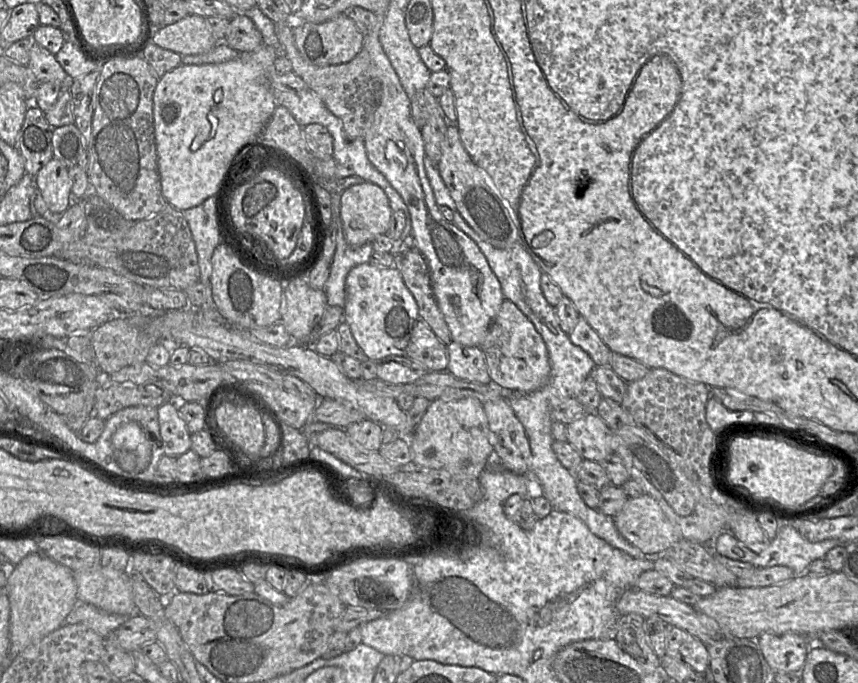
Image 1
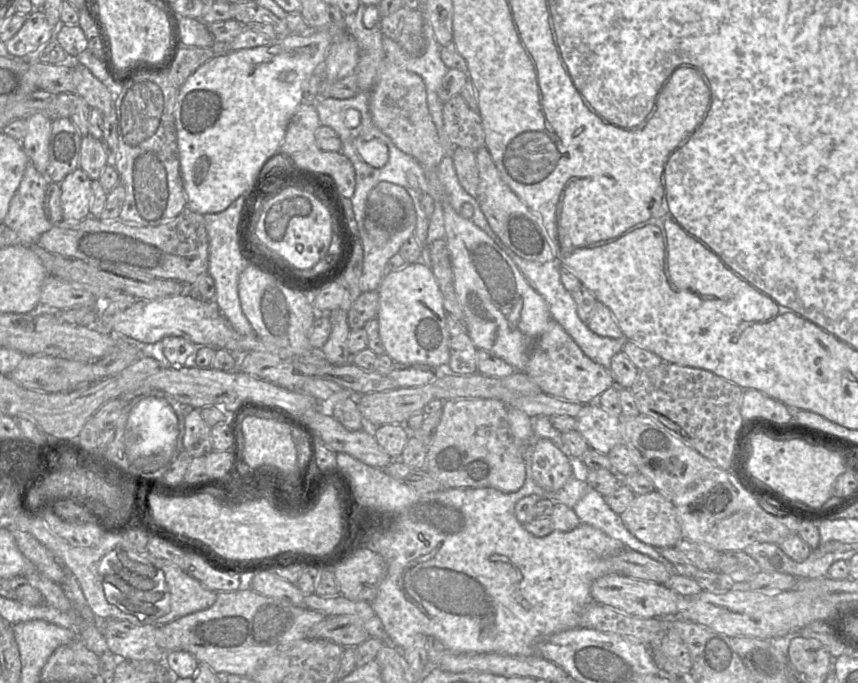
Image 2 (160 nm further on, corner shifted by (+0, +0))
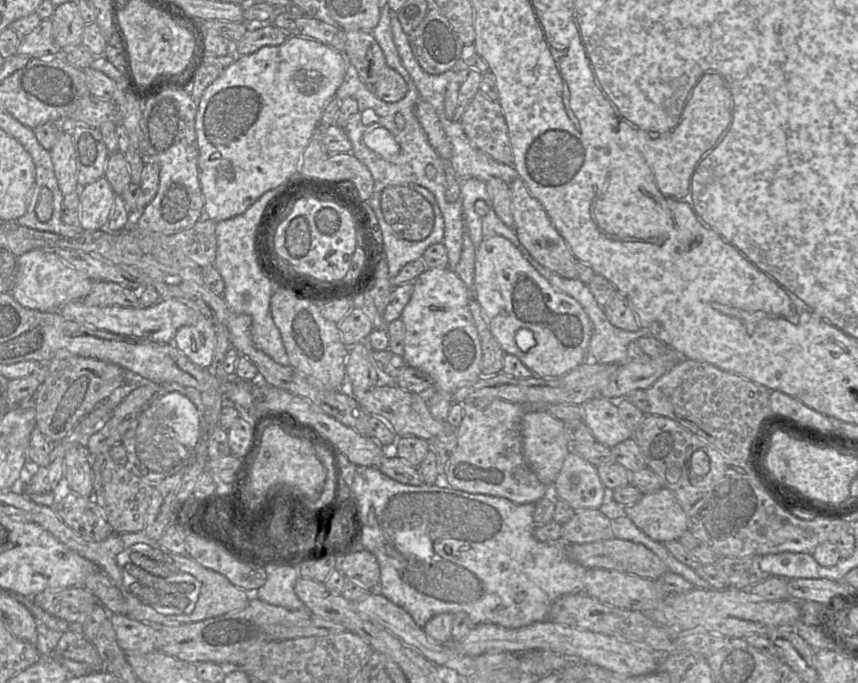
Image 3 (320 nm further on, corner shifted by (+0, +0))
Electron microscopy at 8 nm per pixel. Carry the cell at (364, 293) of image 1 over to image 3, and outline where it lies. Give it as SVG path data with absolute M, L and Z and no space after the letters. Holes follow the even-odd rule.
M427 268L413 282L411 298L400 316L404 324L402 357L409 367L427 373L438 392L427 403L431 415L444 421L453 404L452 393L457 388L474 383L481 378L482 349L476 326L469 309L470 291L458 275L449 268Z

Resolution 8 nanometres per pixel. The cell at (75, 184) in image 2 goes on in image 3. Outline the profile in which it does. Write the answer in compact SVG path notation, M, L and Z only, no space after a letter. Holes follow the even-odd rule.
M99 180L81 187L79 191L80 224L86 231L103 229L109 219L116 193L109 181Z

